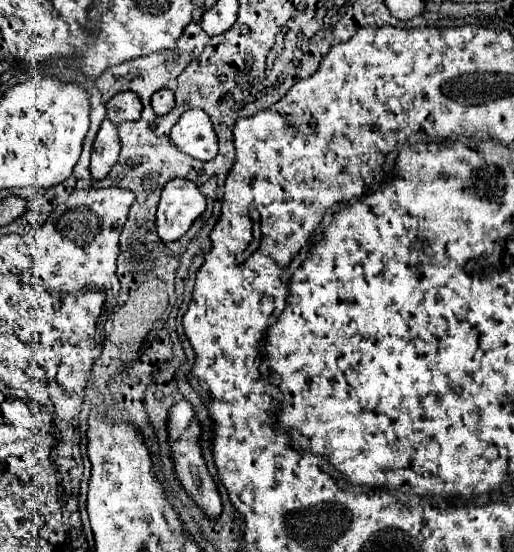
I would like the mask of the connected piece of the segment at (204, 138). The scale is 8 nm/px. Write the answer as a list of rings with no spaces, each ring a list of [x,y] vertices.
[[[187,110],[171,130],[171,142],[197,160],[213,160],[217,156],[217,134],[211,118],[203,110]]]

